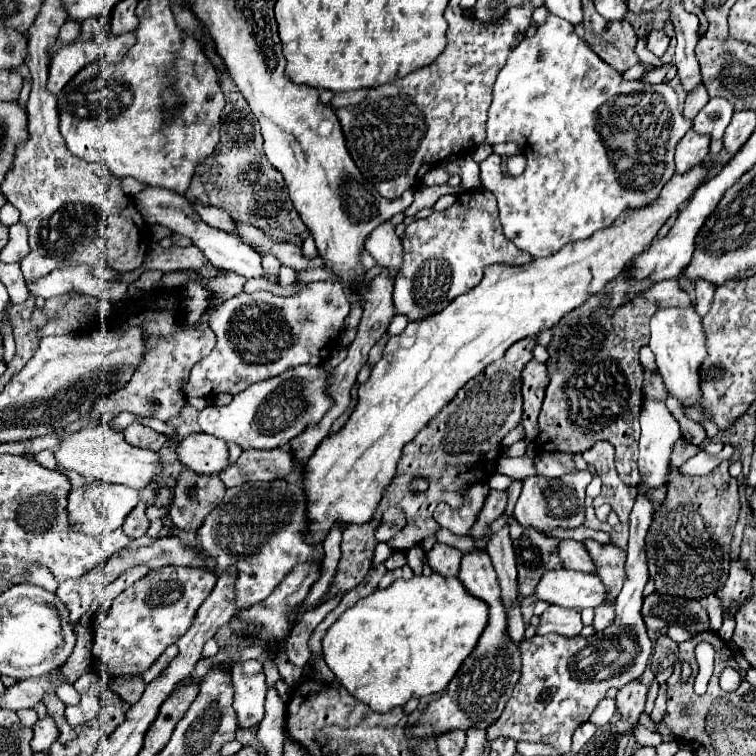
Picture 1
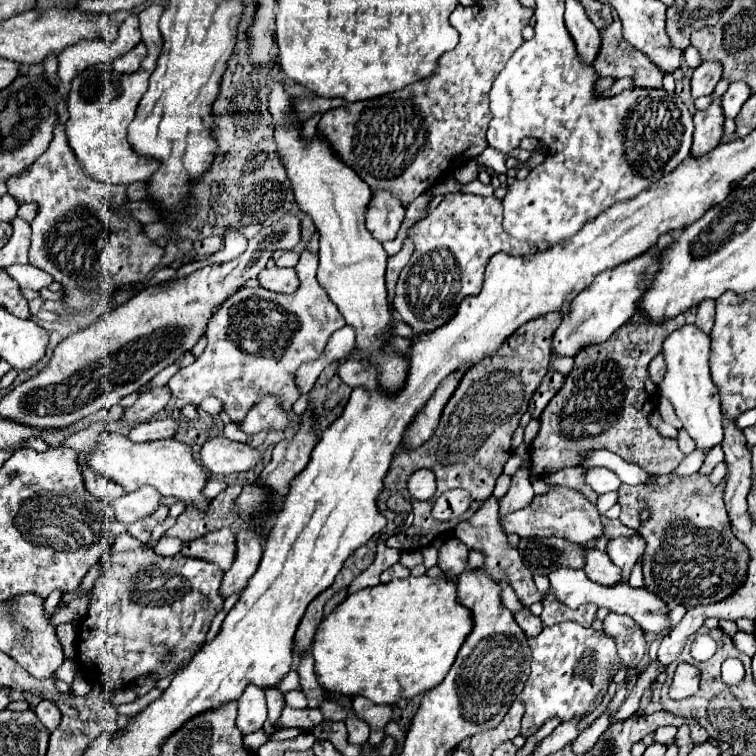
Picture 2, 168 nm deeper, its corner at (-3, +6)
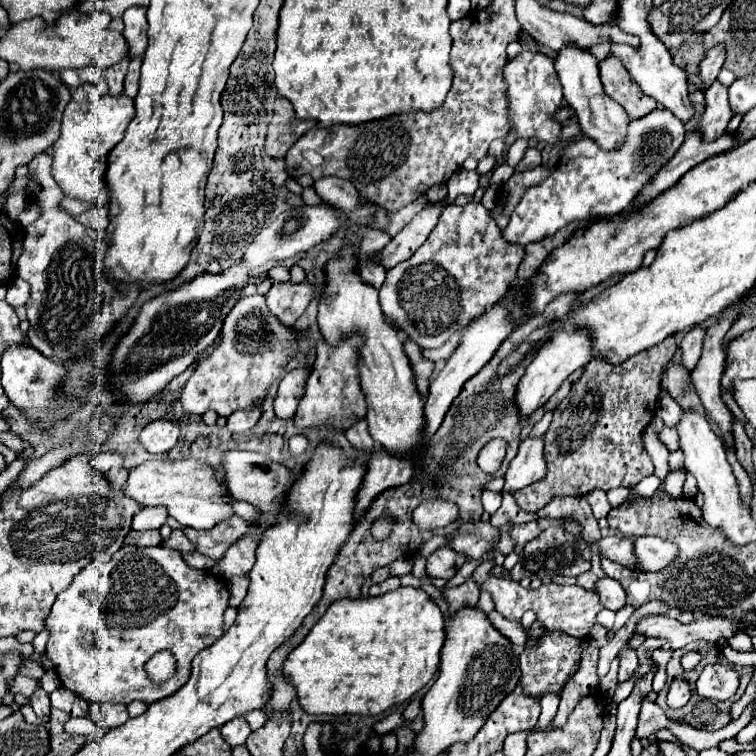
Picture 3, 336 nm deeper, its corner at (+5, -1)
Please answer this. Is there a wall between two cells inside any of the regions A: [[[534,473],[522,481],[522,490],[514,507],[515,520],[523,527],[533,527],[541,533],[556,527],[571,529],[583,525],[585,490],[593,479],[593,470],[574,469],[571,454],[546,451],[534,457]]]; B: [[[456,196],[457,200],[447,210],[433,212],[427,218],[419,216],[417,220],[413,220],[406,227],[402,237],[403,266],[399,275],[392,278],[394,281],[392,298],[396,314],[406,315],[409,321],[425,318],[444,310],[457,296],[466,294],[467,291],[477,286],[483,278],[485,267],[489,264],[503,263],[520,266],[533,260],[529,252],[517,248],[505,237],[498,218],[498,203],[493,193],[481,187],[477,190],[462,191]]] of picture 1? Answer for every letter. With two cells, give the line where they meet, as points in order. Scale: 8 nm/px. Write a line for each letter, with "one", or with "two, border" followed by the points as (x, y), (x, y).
A: two, border (574, 470), (569, 470), (559, 477), (545, 477), (535, 474)
B: one

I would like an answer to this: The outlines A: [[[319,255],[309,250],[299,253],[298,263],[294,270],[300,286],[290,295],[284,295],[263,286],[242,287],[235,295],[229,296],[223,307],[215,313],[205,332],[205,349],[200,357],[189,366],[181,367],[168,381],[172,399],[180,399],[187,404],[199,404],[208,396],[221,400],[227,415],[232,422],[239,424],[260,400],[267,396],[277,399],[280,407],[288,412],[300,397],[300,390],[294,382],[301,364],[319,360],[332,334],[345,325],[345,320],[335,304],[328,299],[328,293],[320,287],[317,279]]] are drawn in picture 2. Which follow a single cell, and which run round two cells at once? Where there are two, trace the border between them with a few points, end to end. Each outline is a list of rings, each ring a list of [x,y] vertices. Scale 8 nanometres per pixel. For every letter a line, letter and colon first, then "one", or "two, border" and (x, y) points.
A: one

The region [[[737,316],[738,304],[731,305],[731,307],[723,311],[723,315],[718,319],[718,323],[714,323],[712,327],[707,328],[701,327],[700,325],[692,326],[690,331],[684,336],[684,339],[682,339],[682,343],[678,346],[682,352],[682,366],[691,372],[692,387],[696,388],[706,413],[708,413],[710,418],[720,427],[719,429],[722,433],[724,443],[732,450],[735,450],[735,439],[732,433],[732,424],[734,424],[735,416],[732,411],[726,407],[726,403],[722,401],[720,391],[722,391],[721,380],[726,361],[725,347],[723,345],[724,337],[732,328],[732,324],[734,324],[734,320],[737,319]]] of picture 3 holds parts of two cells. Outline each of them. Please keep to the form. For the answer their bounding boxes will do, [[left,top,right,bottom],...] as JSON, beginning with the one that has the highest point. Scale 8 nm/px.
[[691,304,738,450],[678,326,707,372]]

